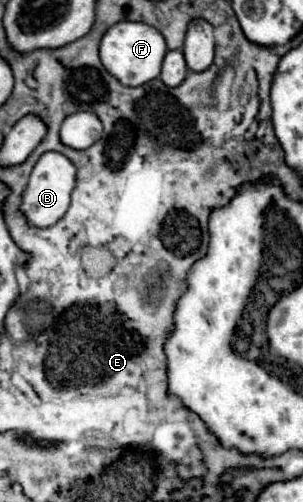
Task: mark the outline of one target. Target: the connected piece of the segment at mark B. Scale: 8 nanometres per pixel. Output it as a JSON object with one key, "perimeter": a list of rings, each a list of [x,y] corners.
{"perimeter":[[[46,152],[44,156],[40,156],[40,160],[36,162],[28,178],[28,184],[22,192],[22,202],[20,202],[20,212],[24,214],[28,226],[48,228],[56,224],[68,210],[70,194],[74,186],[76,186],[76,166],[66,156],[60,156],[58,152]]]}

